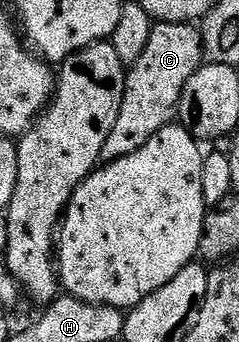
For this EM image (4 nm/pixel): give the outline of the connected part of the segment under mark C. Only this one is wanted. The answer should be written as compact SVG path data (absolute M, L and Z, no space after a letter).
M163 21L155 24L152 35L148 39L148 47L144 47L144 55L140 55L140 59L136 59L136 63L129 66L124 99L120 103L120 115L116 115L116 127L112 127L112 132L104 143L101 160L103 162L115 161L124 155L132 155L132 151L140 151L140 147L144 147L144 143L148 143L148 139L152 139L156 131L171 124L178 111L184 83L188 83L188 79L192 79L192 75L201 69L203 64L202 35L193 24L181 21Z

